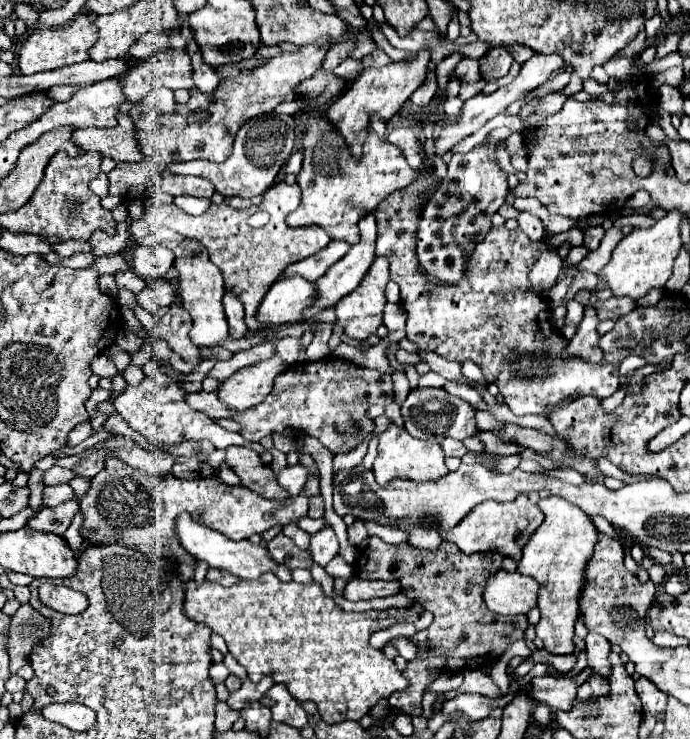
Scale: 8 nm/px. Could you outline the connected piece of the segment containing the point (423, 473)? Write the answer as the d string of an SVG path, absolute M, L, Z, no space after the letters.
M390 425L384 433L380 433L378 443L378 457L374 461L374 477L380 485L386 485L394 477L412 479L412 481L428 481L428 479L440 479L448 473L448 467L444 465L444 451L440 443L436 441L422 441L412 437L404 427Z

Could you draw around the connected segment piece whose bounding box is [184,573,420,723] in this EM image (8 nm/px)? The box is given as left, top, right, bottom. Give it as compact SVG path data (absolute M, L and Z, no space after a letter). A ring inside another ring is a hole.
M266 573L256 581L240 581L232 587L222 587L220 583L204 581L196 585L194 579L186 583L186 599L184 611L192 621L206 623L214 633L222 635L228 651L238 659L238 663L248 671L248 679L260 681L262 675L270 673L276 683L284 683L296 701L314 701L318 711L326 723L338 721L358 721L364 717L372 705L382 697L390 697L394 691L400 691L408 685L408 681L398 673L392 659L386 659L380 649L374 649L368 643L368 637L374 631L386 629L392 623L418 621L420 613L410 607L404 609L384 609L384 611L364 611L364 613L348 613L334 599L326 597L318 583L298 585L294 581L282 583L274 573Z

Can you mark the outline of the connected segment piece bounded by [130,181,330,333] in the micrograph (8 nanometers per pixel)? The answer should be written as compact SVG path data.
M284 181L276 183L264 193L264 201L262 201L262 211L270 213L270 221L260 229L252 229L248 225L248 217L252 215L254 209L234 209L226 203L220 203L220 205L210 205L210 209L204 215L192 217L180 211L174 203L170 205L150 203L144 209L144 215L130 223L130 233L132 237L142 239L154 231L154 225L164 223L174 231L178 231L180 235L202 243L210 253L210 261L222 271L226 289L234 291L244 303L246 307L244 321L248 325L248 331L258 333L262 331L262 325L258 325L256 309L262 297L266 295L266 289L270 289L270 285L284 273L288 265L318 253L330 243L328 233L324 229L318 229L318 225L310 225L310 227L286 225L286 215L296 210L299 204L300 187L298 185L286 185Z

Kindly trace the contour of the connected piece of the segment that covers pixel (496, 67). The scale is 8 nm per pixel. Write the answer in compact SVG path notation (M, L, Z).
M492 47L490 53L486 53L480 59L480 73L484 81L496 81L504 77L512 65L512 55L504 47Z

